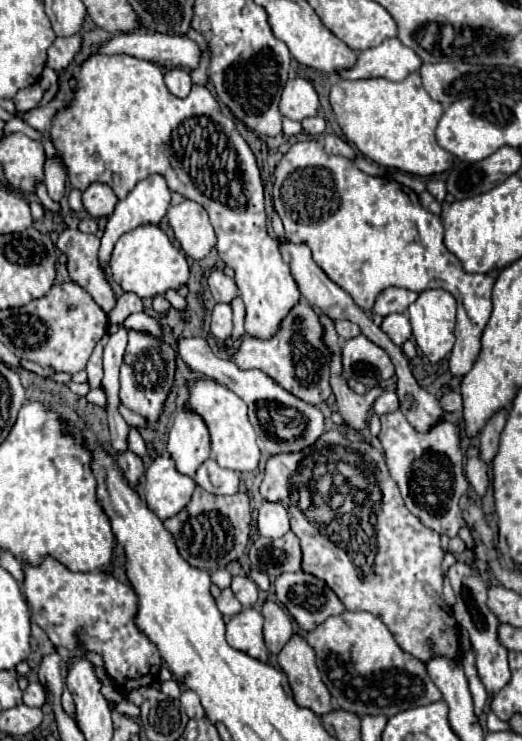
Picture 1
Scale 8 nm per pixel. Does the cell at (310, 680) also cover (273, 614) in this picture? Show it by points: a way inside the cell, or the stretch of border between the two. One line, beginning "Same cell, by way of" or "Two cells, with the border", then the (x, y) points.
Two cells, with the border (275, 659), (282, 651), (282, 648), (289, 644), (290, 638), (295, 635)

